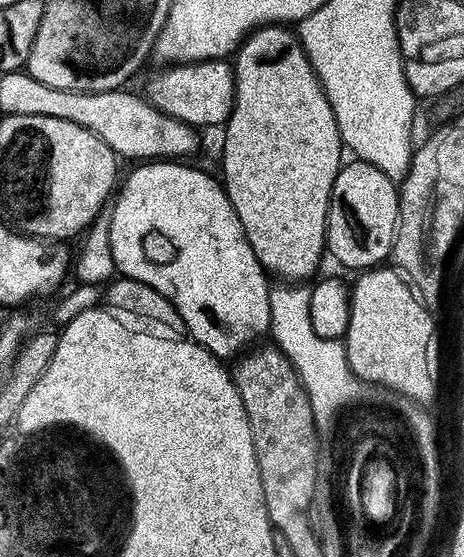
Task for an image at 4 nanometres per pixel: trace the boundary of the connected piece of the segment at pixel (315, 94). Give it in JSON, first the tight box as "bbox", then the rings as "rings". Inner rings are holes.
{"bbox":[222,26,342,282],"rings":[[[269,26],[257,28],[234,53],[234,75],[235,75],[235,96],[233,98],[233,110],[229,114],[227,123],[223,125],[224,131],[224,176],[222,183],[224,193],[230,198],[234,210],[238,214],[238,222],[242,222],[242,230],[254,250],[260,265],[264,271],[273,277],[284,282],[304,282],[307,276],[312,276],[316,272],[316,267],[320,264],[320,255],[323,257],[326,252],[326,218],[328,217],[328,207],[330,206],[330,194],[334,186],[334,178],[338,178],[342,167],[340,152],[342,153],[342,141],[338,122],[334,118],[334,110],[326,98],[324,88],[320,85],[320,79],[313,72],[308,56],[301,47],[297,33],[288,26]]]}

